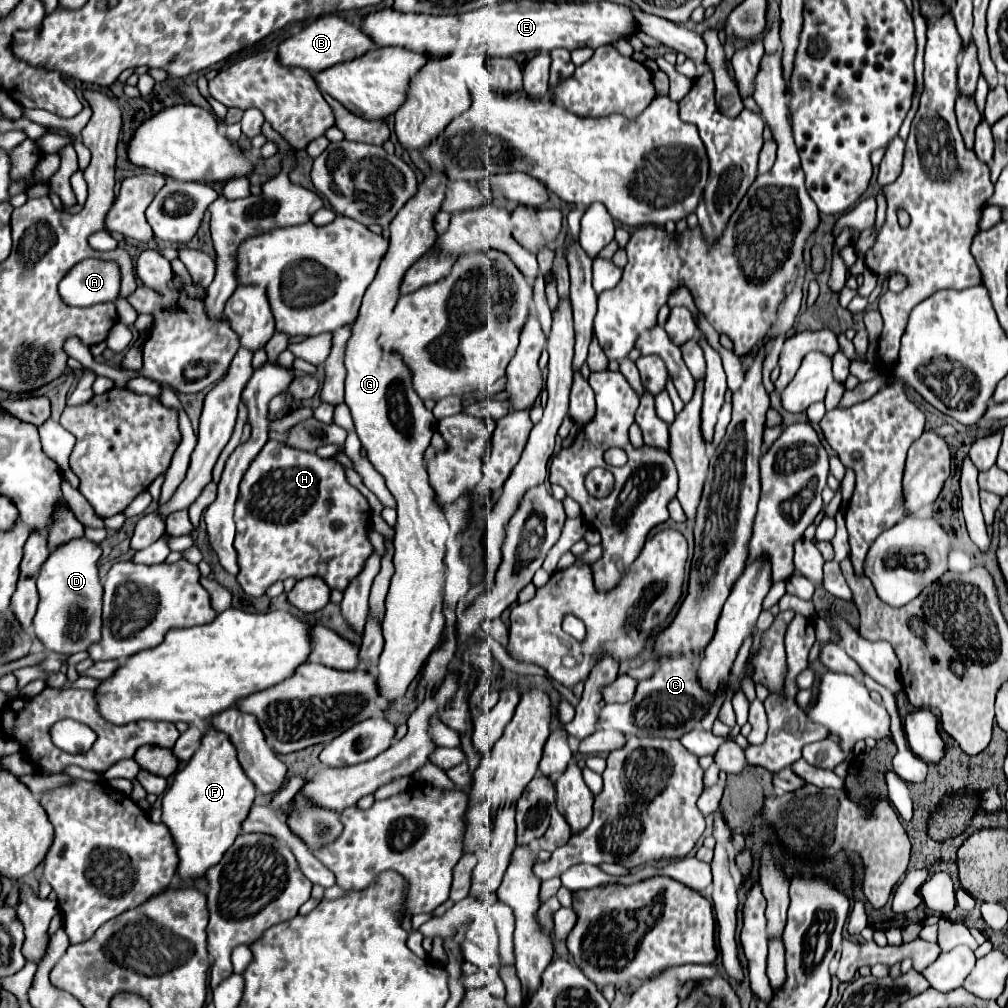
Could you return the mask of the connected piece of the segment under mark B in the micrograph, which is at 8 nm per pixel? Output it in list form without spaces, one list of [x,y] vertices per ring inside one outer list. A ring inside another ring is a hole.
[[[324,15],[316,21],[312,21],[308,27],[304,27],[298,35],[292,35],[284,43],[280,43],[278,57],[282,59],[284,65],[304,67],[312,75],[316,75],[328,67],[334,67],[334,65],[346,63],[346,61],[354,61],[354,59],[364,57],[366,53],[372,53],[376,49],[378,49],[378,45],[372,41],[372,37],[368,37],[360,29],[360,25],[350,23],[338,15]]]

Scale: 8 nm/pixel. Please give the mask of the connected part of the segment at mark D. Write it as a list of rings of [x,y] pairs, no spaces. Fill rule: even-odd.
[[[86,537],[70,539],[68,543],[54,547],[50,551],[50,557],[40,569],[38,575],[38,613],[34,617],[34,635],[44,645],[46,651],[62,653],[62,655],[74,655],[80,651],[86,651],[90,645],[98,643],[102,639],[102,583],[98,577],[98,559],[102,555],[102,547],[94,541],[88,541]],[[82,609],[88,619],[86,633],[80,639],[72,639],[68,633],[68,619],[70,613]]]

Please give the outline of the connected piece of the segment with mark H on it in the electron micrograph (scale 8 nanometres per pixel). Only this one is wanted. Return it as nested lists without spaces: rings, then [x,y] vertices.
[[[274,439],[264,445],[240,481],[234,521],[234,549],[238,553],[240,567],[236,581],[250,597],[262,597],[266,589],[278,579],[304,579],[310,575],[322,577],[330,589],[344,589],[344,585],[348,585],[348,581],[360,573],[364,557],[372,553],[372,545],[366,537],[370,529],[370,505],[362,493],[346,481],[342,465],[334,459],[320,459],[316,453],[302,451]]]

